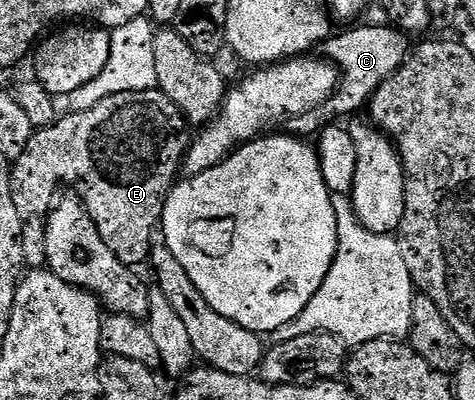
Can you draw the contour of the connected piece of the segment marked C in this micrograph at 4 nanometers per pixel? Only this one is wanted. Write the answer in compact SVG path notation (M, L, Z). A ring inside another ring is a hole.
M389 23L383 25L361 25L358 29L349 29L346 33L328 36L319 45L319 53L326 61L337 66L339 80L333 96L327 98L317 109L307 111L298 117L290 117L287 129L292 136L302 139L312 138L321 130L332 126L336 117L352 118L368 106L373 93L405 62L411 52L410 38L400 29Z

